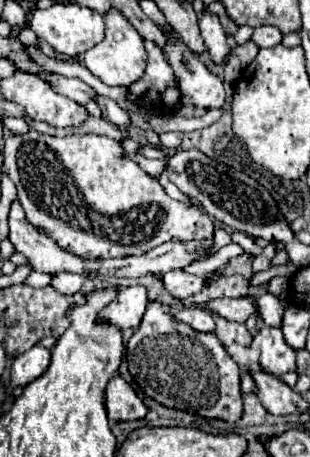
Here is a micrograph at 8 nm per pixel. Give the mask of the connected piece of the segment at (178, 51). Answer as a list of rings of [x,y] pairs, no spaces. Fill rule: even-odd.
[[[174,30],[162,32],[166,36],[166,46],[162,52],[178,78],[182,104],[192,104],[206,110],[222,108],[226,100],[224,82],[198,60],[198,56],[184,44],[184,40],[180,40],[180,36],[176,36]]]

